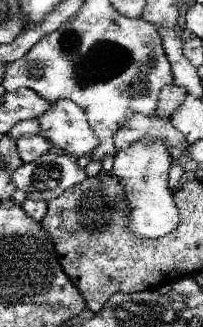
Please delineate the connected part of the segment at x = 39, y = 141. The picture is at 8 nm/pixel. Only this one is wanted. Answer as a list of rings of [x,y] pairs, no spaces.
[[[24,134],[18,138],[18,154],[22,162],[34,162],[38,156],[50,150],[50,142],[38,134]]]

